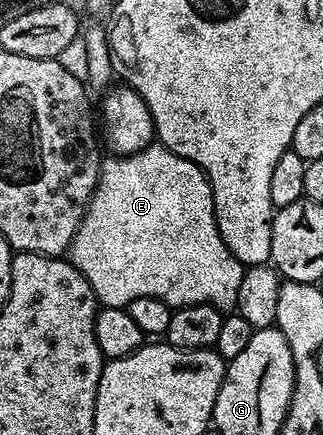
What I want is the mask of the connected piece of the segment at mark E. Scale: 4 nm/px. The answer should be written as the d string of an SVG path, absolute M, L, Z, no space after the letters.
M158 141L152 142L150 146L132 155L112 154L108 158L104 158L99 164L99 180L95 186L95 192L89 201L85 217L73 237L69 252L69 261L83 274L85 281L89 281L95 298L99 300L100 304L105 307L122 307L125 309L130 303L137 301L137 297L157 297L173 309L185 305L201 305L202 303L208 303L220 309L234 308L237 301L237 289L241 289L241 277L245 267L244 264L237 261L237 257L233 257L233 253L227 248L221 237L215 216L211 182L207 179L207 174L193 161L173 153Z

